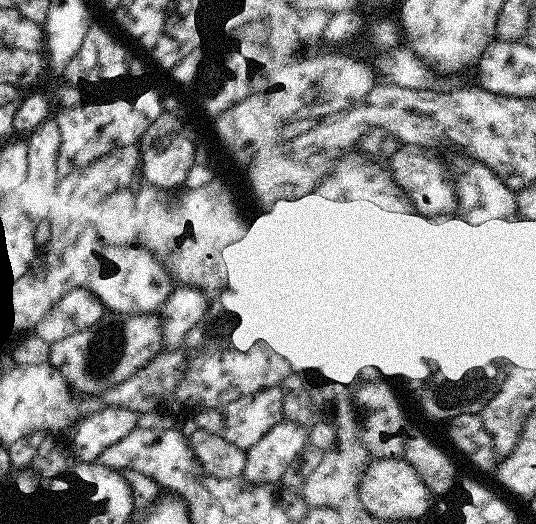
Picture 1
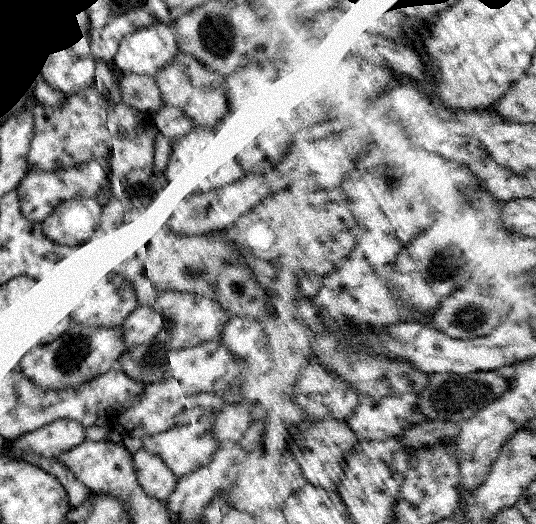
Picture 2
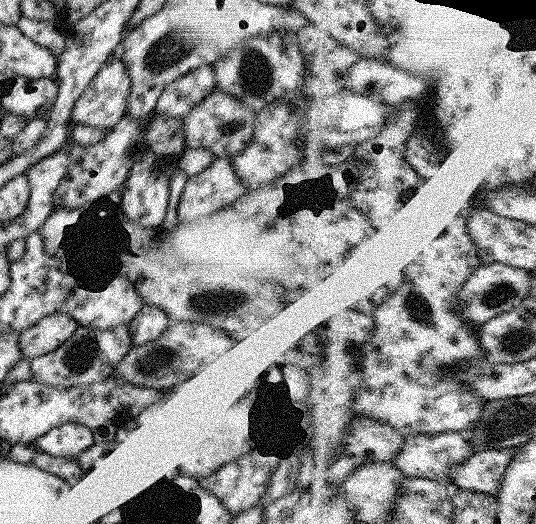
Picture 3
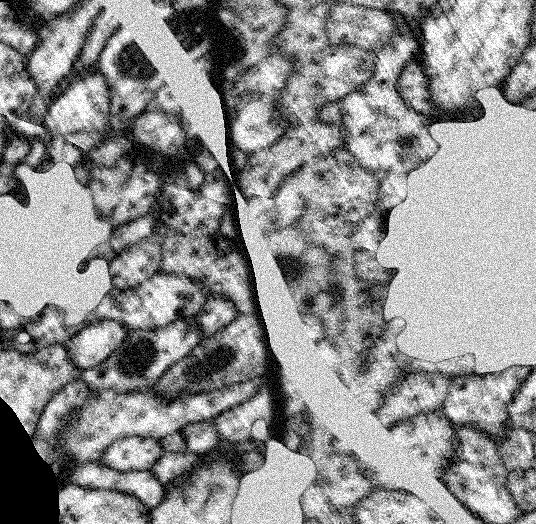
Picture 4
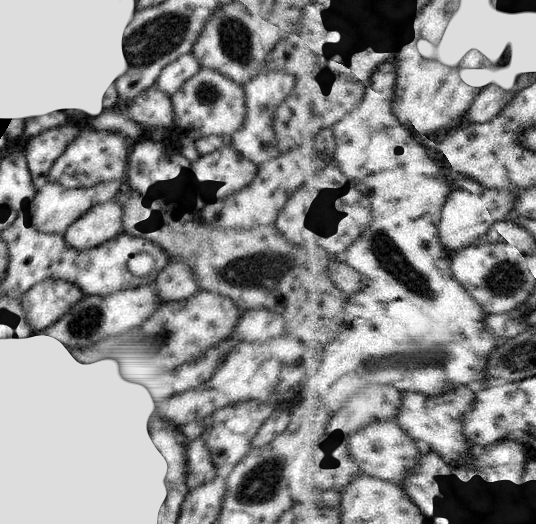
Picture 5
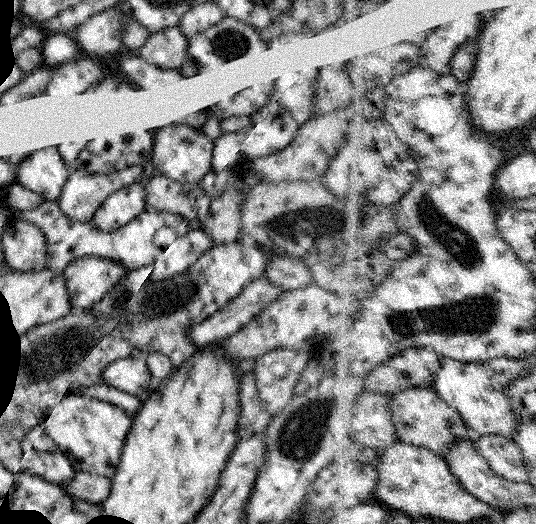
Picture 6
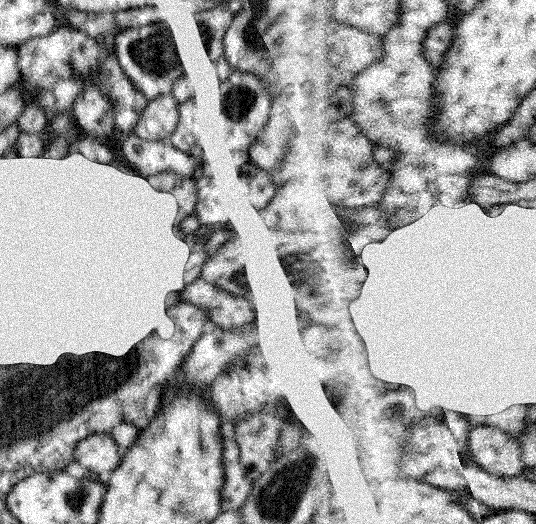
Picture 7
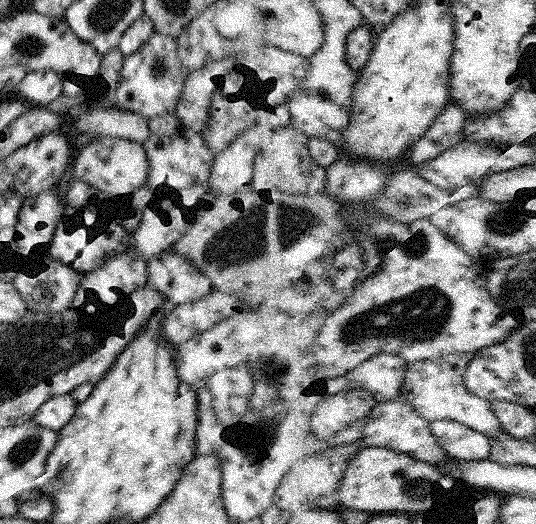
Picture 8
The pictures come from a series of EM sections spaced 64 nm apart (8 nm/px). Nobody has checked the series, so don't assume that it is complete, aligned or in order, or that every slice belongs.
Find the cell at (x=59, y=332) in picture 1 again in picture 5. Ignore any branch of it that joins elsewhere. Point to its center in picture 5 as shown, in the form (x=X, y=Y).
(x=46, y=304)

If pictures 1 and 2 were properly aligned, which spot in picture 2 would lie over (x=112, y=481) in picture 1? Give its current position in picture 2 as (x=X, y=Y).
(x=53, y=486)

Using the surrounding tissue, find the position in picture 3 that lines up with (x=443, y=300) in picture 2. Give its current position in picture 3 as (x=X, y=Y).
(x=484, y=328)

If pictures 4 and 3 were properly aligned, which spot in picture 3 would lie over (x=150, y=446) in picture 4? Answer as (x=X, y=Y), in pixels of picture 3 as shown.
(x=85, y=434)

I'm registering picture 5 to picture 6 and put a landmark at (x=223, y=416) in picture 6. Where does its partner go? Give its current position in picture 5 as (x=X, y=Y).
(x=179, y=468)

